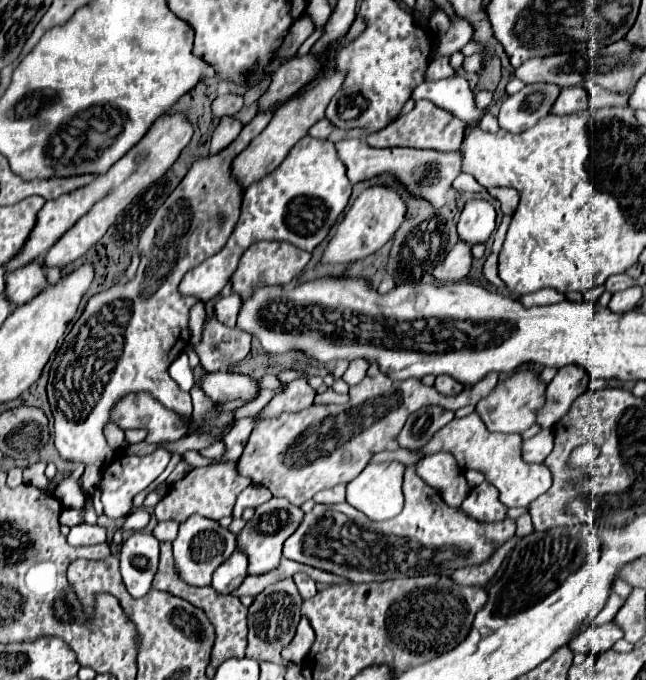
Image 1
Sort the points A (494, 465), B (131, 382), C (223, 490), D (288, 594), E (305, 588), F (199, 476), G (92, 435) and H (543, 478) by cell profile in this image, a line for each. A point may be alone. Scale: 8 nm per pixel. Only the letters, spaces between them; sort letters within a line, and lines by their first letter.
A H
B G
C F
D
E

